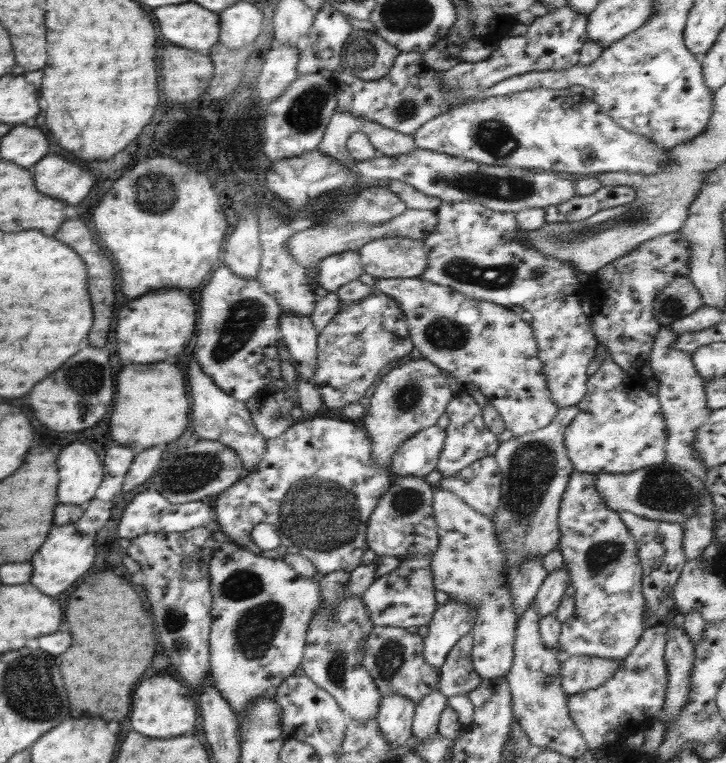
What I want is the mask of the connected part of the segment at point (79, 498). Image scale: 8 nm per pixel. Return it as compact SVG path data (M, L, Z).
M80 442L68 444L58 456L58 500L62 504L90 502L106 474L98 454Z

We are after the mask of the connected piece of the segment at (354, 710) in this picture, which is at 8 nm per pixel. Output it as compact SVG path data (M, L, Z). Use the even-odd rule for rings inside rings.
M337 570L325 574L319 580L323 604L316 611L305 635L305 649L301 665L304 674L340 705L344 714L357 722L375 718L382 695L362 664L364 641L375 624L369 619L368 611L360 596L345 592L350 573Z

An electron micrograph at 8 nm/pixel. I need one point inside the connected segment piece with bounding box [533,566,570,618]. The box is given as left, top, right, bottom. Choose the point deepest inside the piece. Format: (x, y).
(549, 595)

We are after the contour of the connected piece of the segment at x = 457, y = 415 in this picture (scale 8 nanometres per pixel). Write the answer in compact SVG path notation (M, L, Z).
M458 392L447 404L445 414L450 418L450 424L445 428L444 450L442 450L442 454L438 458L438 465L435 468L442 474L442 477L456 474L456 472L480 458L493 456L494 452L498 450L498 446L501 444L499 436L496 436L484 426L482 409L474 401L473 396L466 392Z

